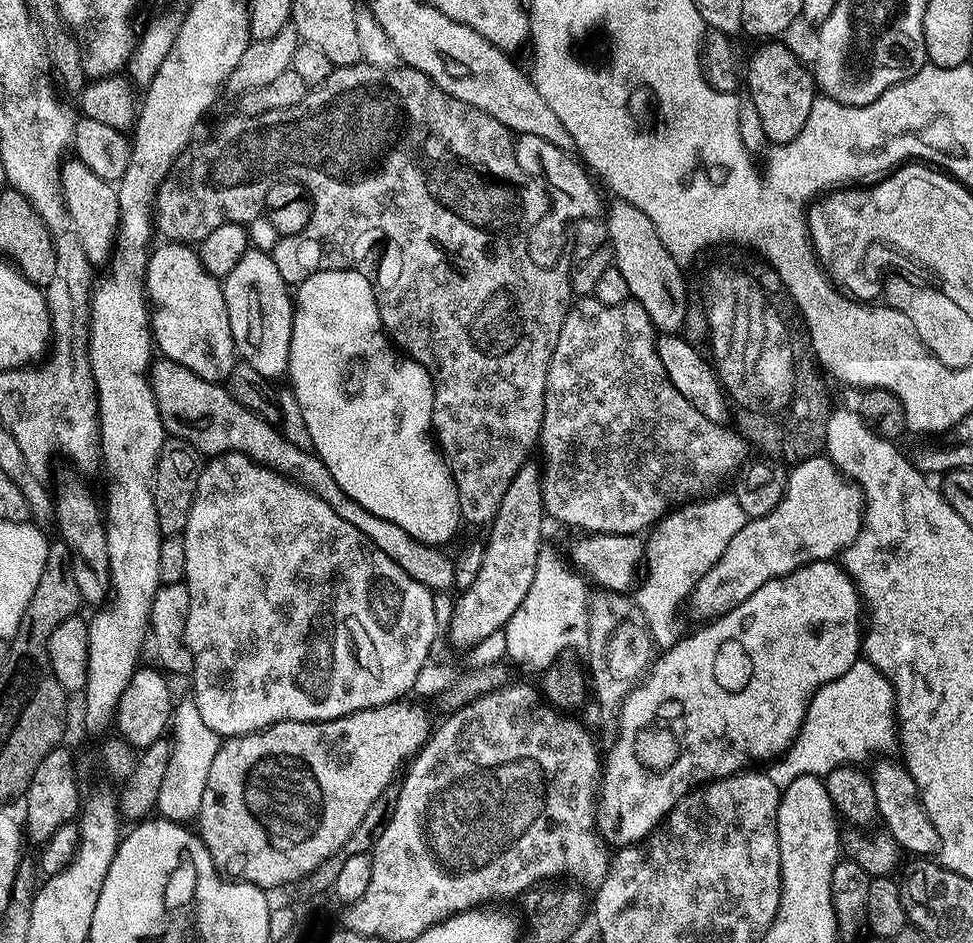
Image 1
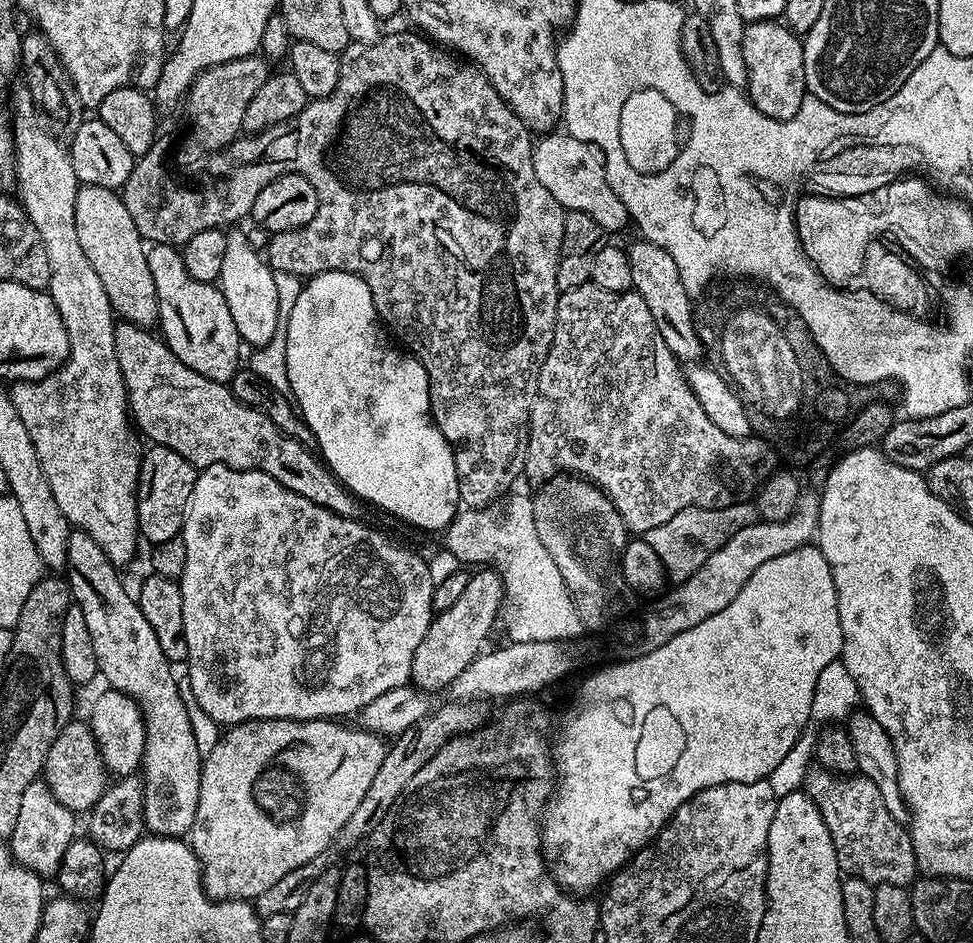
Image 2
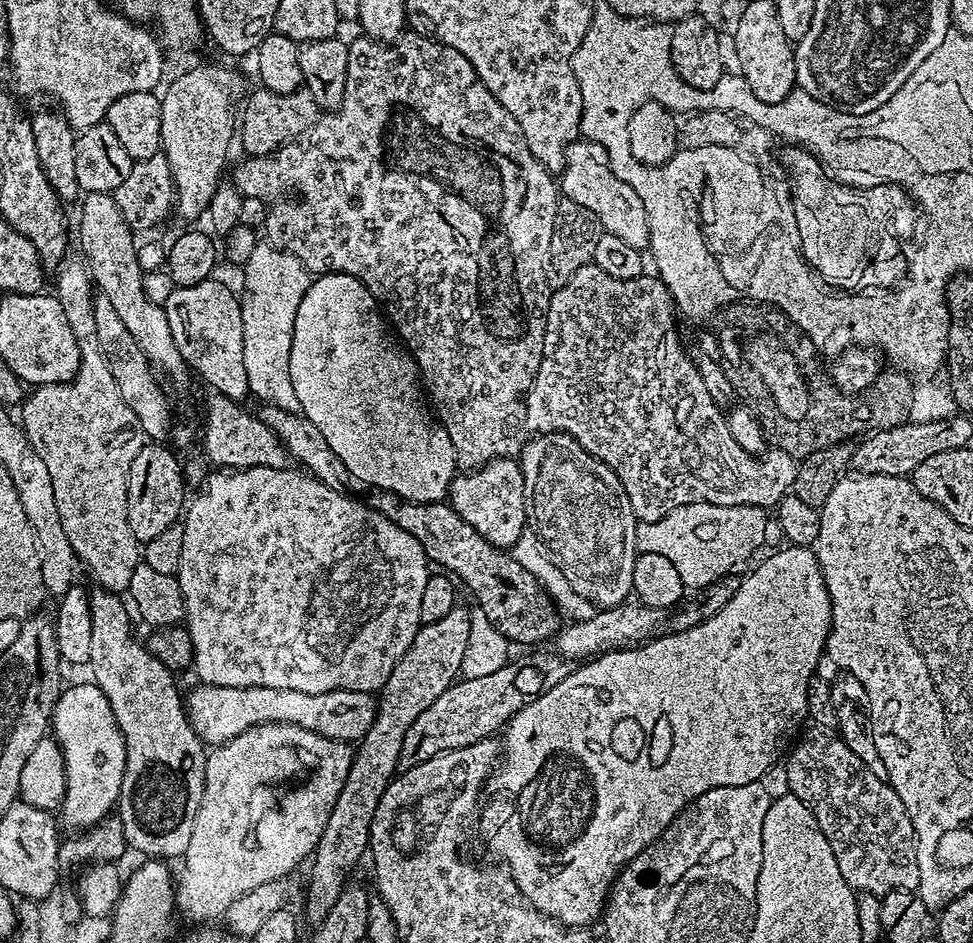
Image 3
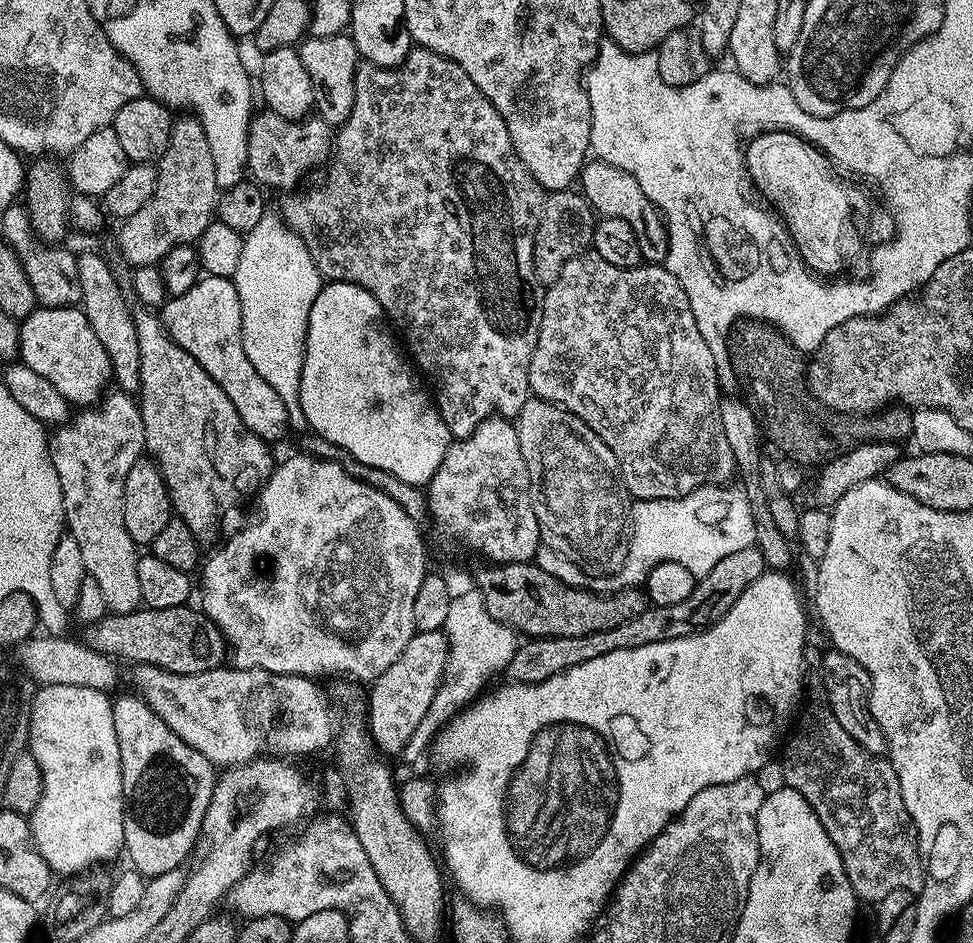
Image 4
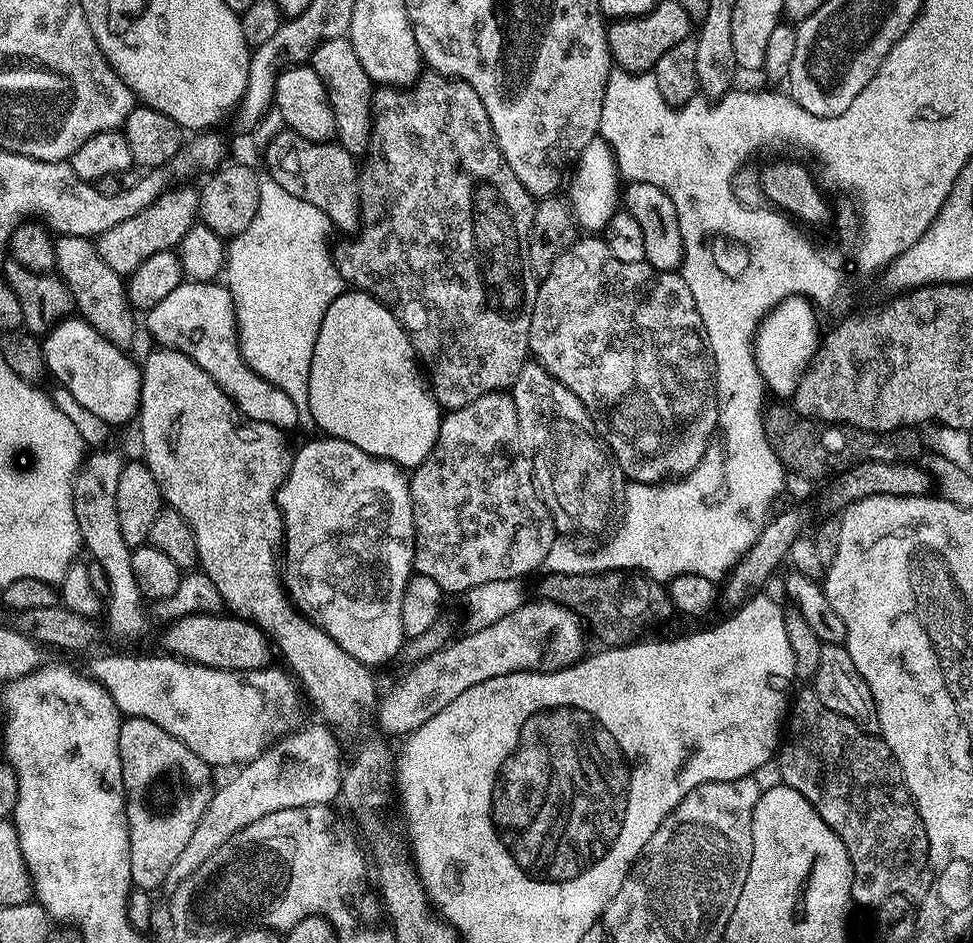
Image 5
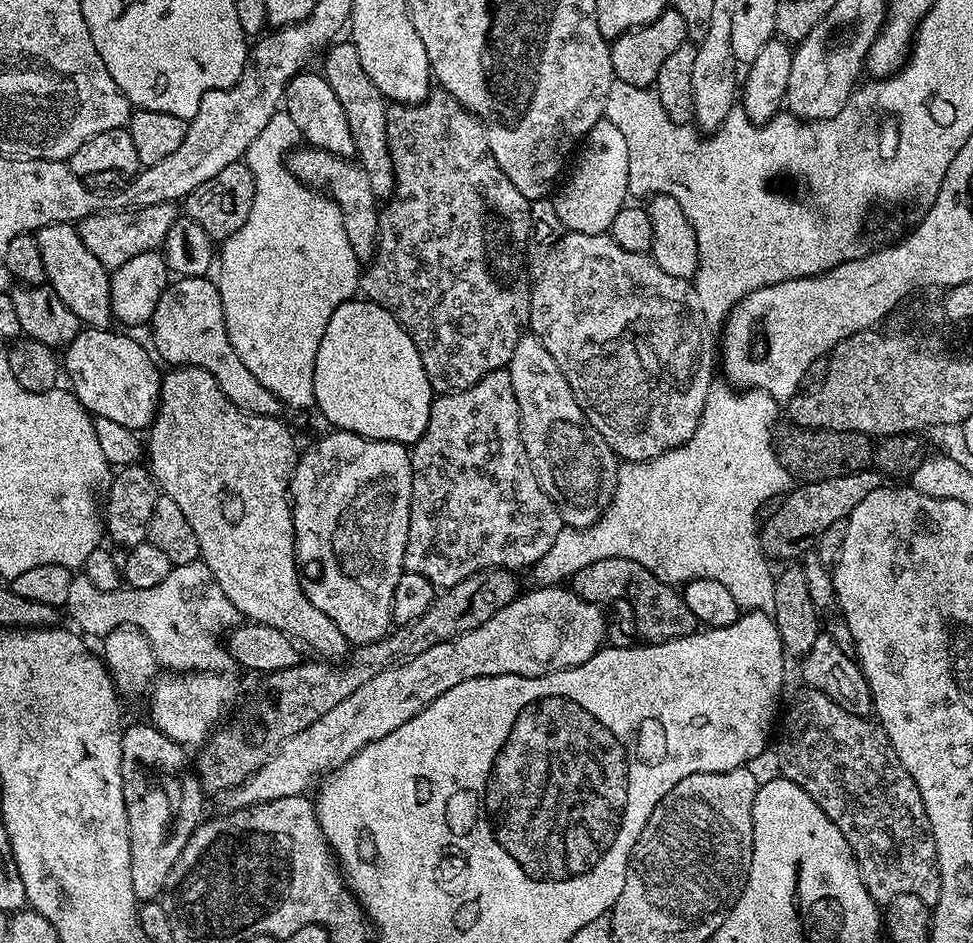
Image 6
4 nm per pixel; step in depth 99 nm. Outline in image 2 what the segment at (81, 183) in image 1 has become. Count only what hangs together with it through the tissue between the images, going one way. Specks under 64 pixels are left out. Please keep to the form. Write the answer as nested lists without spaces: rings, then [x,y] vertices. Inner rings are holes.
[[[89,184],[77,187],[74,226],[78,226],[82,254],[90,258],[90,266],[94,266],[94,274],[98,274],[102,287],[106,289],[106,298],[110,298],[113,313],[121,321],[145,330],[155,329],[160,311],[154,278],[150,278],[146,244],[138,234],[138,226],[134,226],[134,218],[130,218],[130,210],[126,210],[121,193]]]

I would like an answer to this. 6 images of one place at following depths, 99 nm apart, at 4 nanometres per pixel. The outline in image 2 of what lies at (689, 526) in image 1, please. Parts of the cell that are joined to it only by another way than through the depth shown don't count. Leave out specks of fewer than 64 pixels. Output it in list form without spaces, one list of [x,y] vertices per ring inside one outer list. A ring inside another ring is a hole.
[[[751,503],[732,504],[729,508],[687,508],[670,522],[662,522],[662,526],[654,526],[644,534],[647,544],[654,546],[654,554],[662,558],[664,571],[667,579],[672,582],[679,582],[690,578],[718,550],[738,529],[748,524],[757,523],[756,509]]]

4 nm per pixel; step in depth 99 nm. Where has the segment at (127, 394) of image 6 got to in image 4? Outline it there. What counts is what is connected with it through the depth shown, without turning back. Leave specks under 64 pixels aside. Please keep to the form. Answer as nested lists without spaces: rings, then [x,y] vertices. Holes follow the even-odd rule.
[[[37,306],[25,320],[19,321],[19,325],[19,359],[35,373],[49,379],[69,405],[92,406],[105,395],[109,387],[107,384],[112,380],[112,363],[102,342],[98,342],[86,314],[79,307]]]

